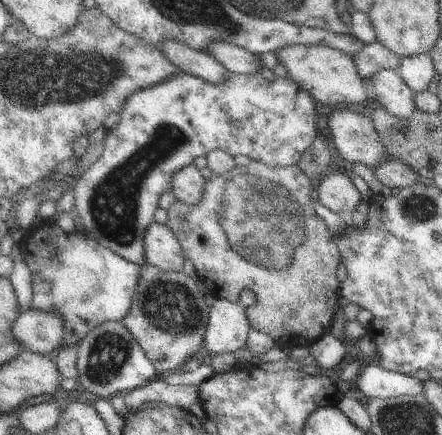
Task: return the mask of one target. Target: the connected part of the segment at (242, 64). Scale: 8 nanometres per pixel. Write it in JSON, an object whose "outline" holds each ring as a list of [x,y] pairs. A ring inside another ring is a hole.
{"outline":[[[225,41],[210,44],[204,52],[218,60],[232,75],[258,73],[263,65],[260,54],[246,51],[244,48]]]}

